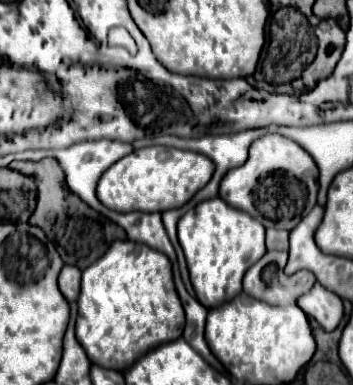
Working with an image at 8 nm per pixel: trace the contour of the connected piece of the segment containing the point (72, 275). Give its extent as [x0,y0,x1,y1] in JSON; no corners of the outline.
[60,265,82,303]

